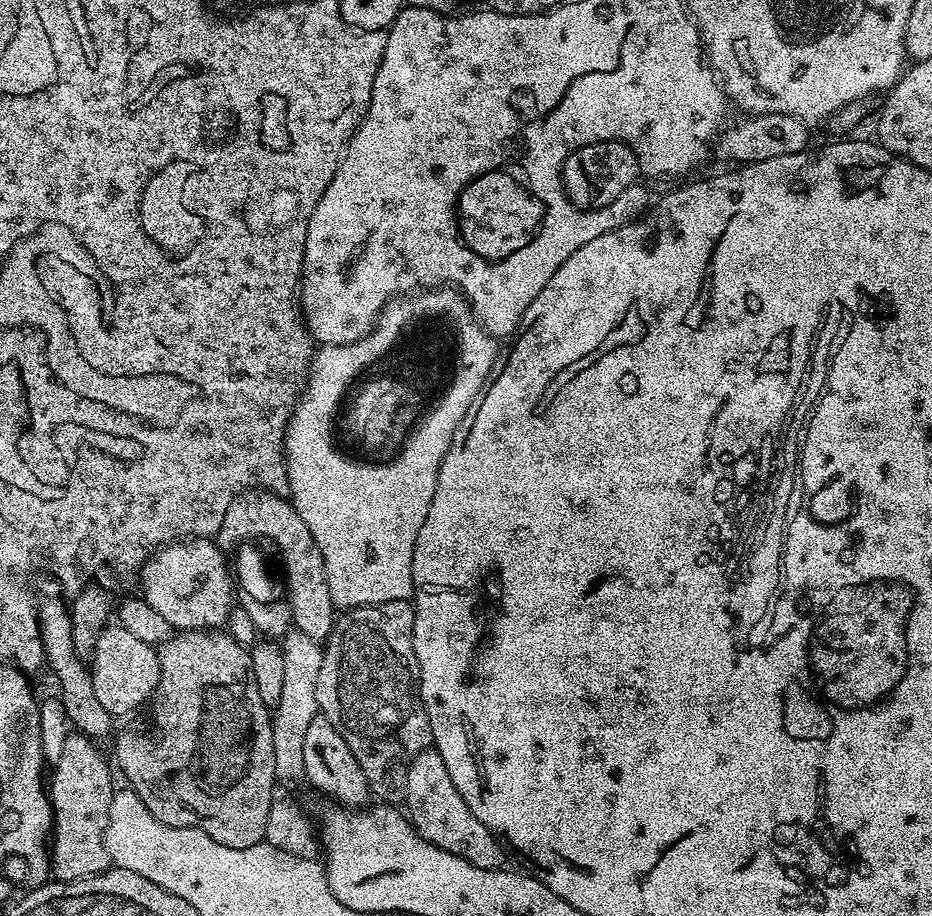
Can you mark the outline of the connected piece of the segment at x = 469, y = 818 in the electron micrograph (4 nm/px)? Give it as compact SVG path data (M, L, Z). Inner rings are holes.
M429 750L418 754L418 758L414 758L414 762L410 762L402 800L403 803L408 803L406 812L412 825L416 828L416 833L422 838L426 838L426 842L430 842L450 854L461 856L464 860L469 860L474 866L499 868L505 863L505 845L492 835L492 831L485 824L478 822L478 818L474 818L470 806L466 806L462 794L458 794L458 786L454 786L454 778L450 778L450 770L446 770L446 762L442 762L442 754L438 754L435 750Z

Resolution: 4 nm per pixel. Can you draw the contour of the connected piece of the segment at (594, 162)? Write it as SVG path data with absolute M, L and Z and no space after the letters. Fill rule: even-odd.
M603 140L587 144L571 152L564 163L564 189L579 208L605 208L630 187L637 183L642 169L634 150L622 140Z

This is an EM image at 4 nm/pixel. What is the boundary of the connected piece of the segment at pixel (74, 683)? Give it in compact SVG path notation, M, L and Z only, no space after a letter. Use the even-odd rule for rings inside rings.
M48 596L38 604L38 619L40 621L40 637L44 647L44 659L47 667L52 667L56 680L60 683L58 697L65 714L68 715L71 727L84 736L97 742L103 741L103 736L111 737L114 732L114 718L106 710L102 710L102 702L94 695L94 682L89 665L74 650L74 634L72 633L72 614L67 603L63 604L56 596Z

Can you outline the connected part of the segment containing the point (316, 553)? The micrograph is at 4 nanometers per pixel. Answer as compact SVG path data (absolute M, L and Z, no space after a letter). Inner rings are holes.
M245 490L237 495L226 510L226 518L220 527L218 543L221 549L235 550L245 542L255 541L257 539L255 536L265 536L266 539L273 540L277 550L280 551L281 558L284 559L284 578L282 574L282 580L286 585L286 599L288 598L288 604L292 607L292 620L296 623L293 625L317 642L327 640L332 633L334 605L330 598L330 586L326 582L326 566L322 562L322 550L318 550L318 542L314 542L314 534L310 534L306 522L302 522L291 499L285 498L281 493L267 490Z

